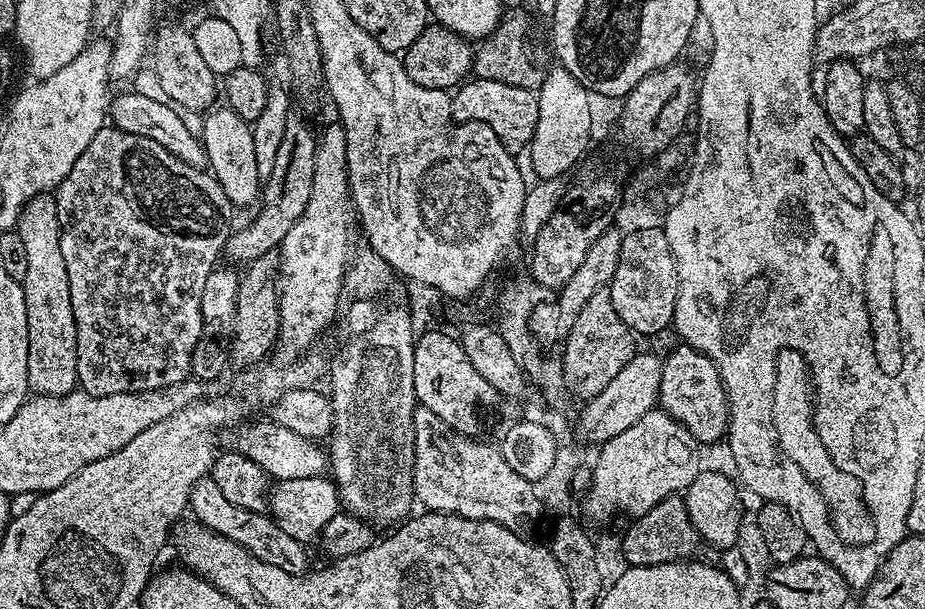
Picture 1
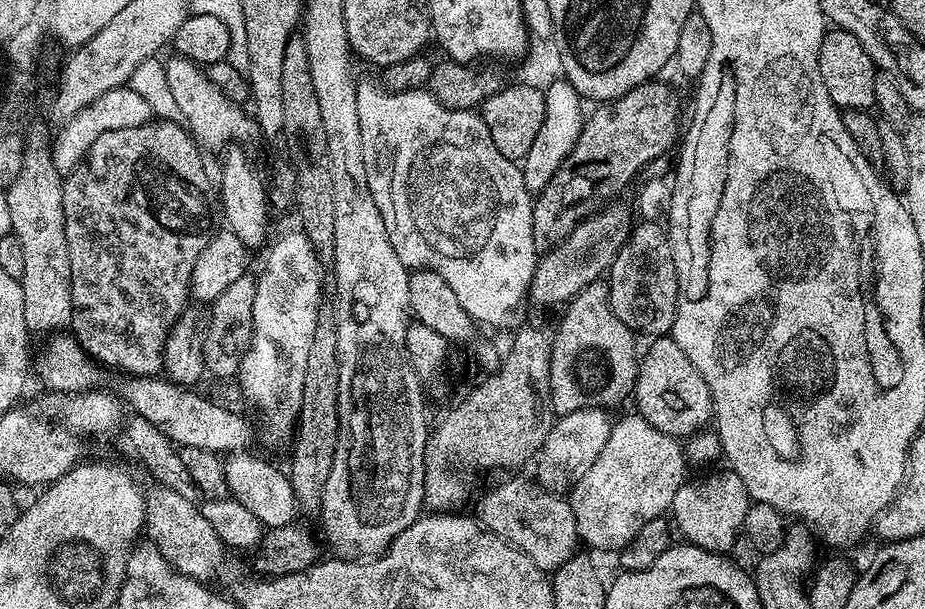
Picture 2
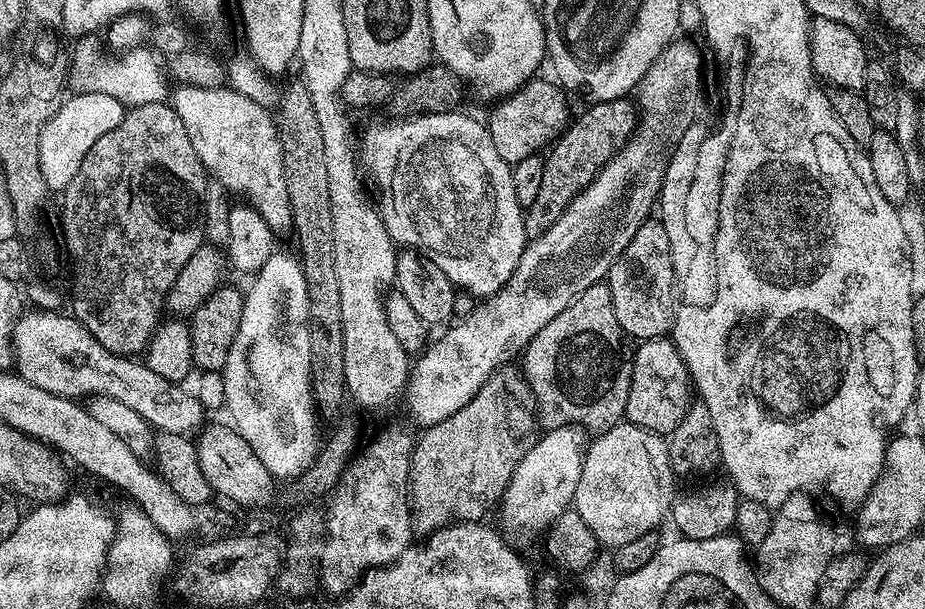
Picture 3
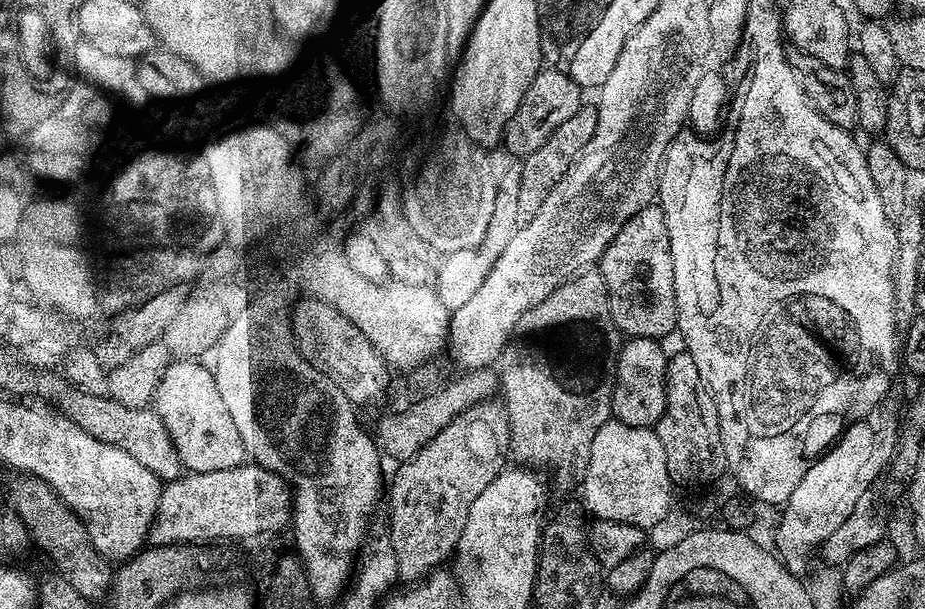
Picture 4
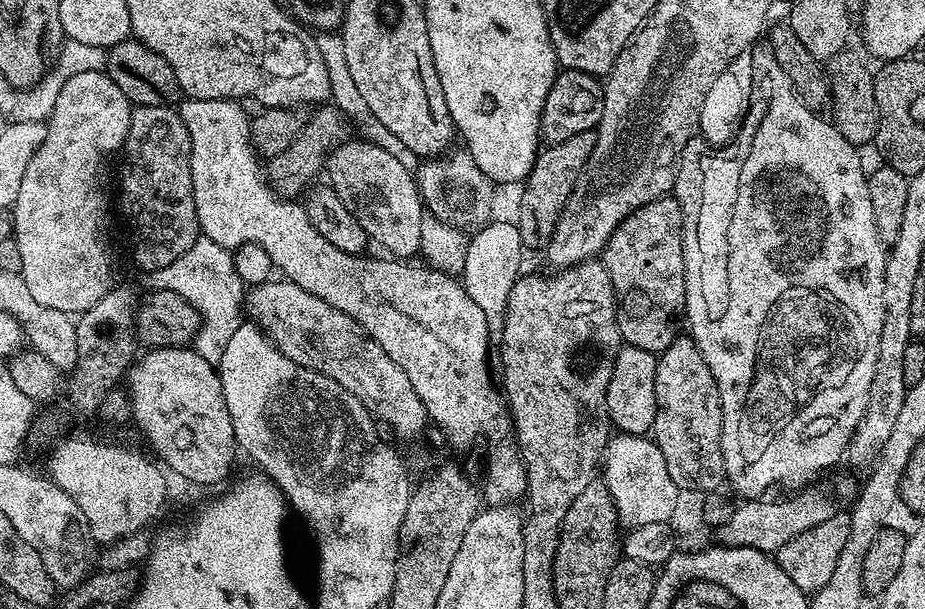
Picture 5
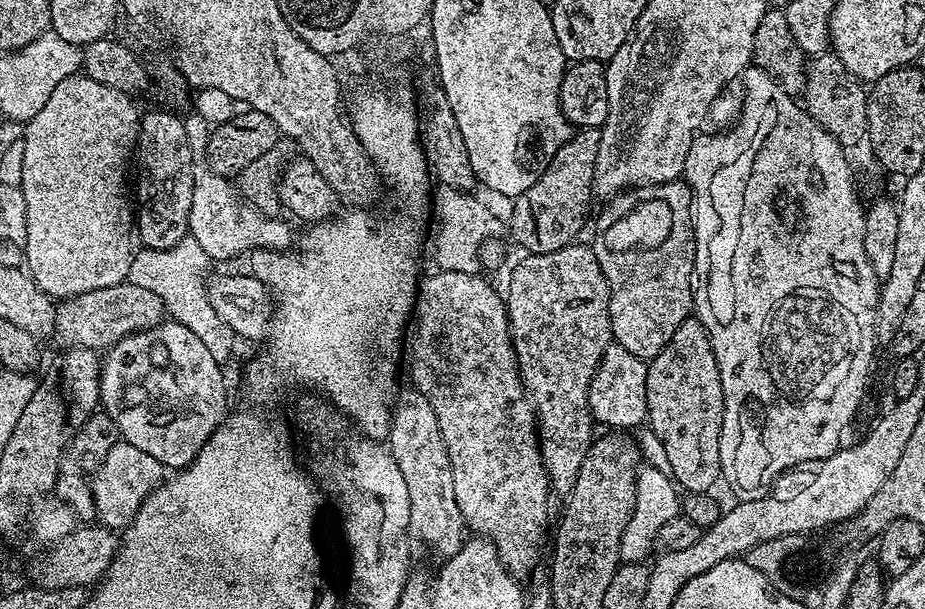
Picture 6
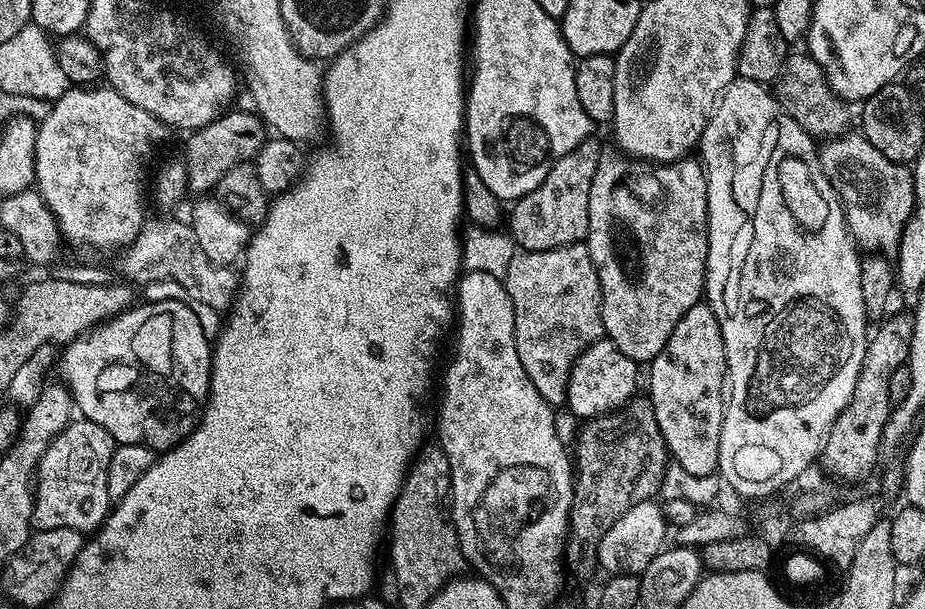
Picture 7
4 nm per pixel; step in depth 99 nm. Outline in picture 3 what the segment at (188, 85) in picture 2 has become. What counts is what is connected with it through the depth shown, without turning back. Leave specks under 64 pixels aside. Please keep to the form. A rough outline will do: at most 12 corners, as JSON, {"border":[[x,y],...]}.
{"border":[[228,86],[170,103],[205,173],[292,218],[273,113]]}

